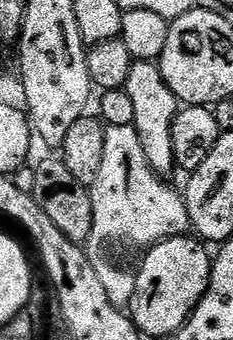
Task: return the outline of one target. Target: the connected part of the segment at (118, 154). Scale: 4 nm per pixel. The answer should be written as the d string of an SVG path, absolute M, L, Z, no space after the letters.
M106 126L103 140L103 164L99 177L90 189L91 208L93 209L93 237L91 239L91 257L93 267L98 273L99 280L110 297L111 304L117 310L126 311L134 298L136 275L131 271L117 266L111 258L111 250L117 250L121 245L134 246L138 252L144 252L149 247L159 244L168 238L183 238L192 231L191 216L187 212L185 195L180 189L168 186L166 179L156 174L147 162L147 155L143 152L143 144L139 144L139 132L133 126Z

